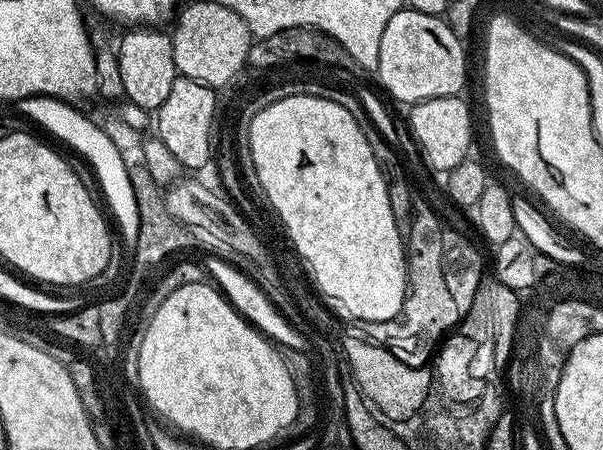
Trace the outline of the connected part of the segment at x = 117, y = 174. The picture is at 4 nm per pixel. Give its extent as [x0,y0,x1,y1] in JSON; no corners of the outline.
[17,97,140,250]

